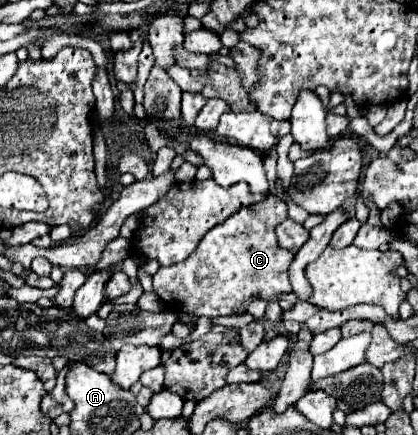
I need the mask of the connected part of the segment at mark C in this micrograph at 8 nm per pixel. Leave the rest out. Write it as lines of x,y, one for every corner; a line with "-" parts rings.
268,195
267,199
237,211
225,225
211,229
185,261
159,267
153,275
153,291
167,309
177,309
193,317
221,317
239,309
253,293
273,301
279,293
291,293
287,269
295,257
281,249
275,227
287,219
287,203

